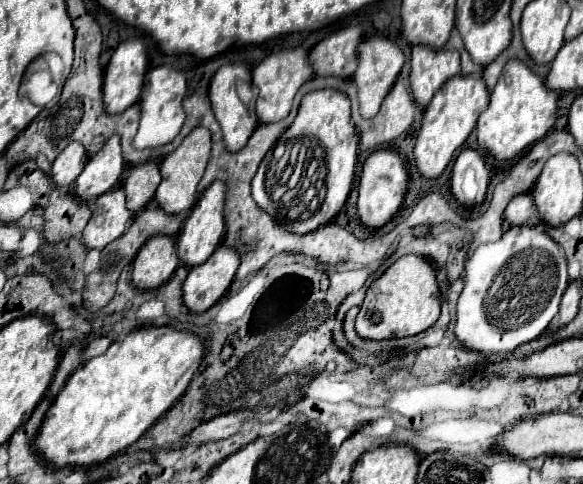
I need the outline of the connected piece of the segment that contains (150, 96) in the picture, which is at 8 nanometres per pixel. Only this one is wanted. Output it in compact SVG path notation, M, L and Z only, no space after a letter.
M159 65L147 73L147 81L145 81L145 87L141 93L141 125L133 139L133 147L137 147L137 149L159 147L159 145L175 139L175 135L179 133L179 129L185 121L185 111L181 105L185 91L187 91L187 79L181 69Z

